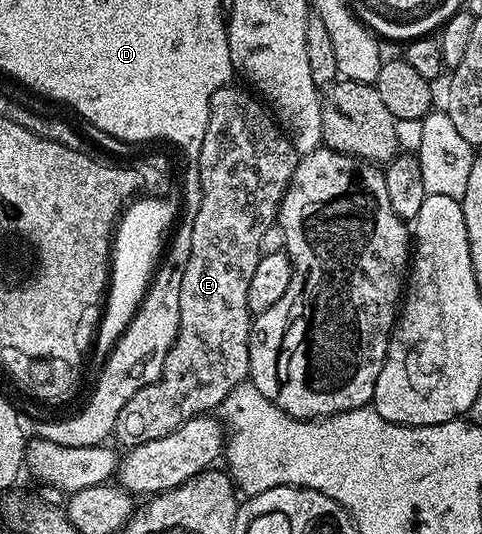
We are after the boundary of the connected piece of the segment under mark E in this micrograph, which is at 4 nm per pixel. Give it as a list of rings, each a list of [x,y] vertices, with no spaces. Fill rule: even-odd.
[[[229,85],[219,87],[210,97],[210,109],[208,110],[208,124],[206,133],[202,137],[202,149],[200,150],[200,171],[201,171],[201,189],[202,201],[198,208],[197,216],[193,223],[193,237],[191,238],[190,261],[186,264],[186,273],[183,274],[182,293],[179,294],[179,316],[178,329],[174,333],[168,352],[164,357],[164,366],[161,369],[159,379],[152,384],[147,384],[139,388],[126,405],[122,406],[122,411],[118,413],[117,428],[123,429],[124,435],[133,444],[154,441],[158,437],[166,437],[166,433],[177,431],[184,424],[185,419],[193,419],[196,415],[203,415],[211,412],[211,407],[219,408],[224,402],[224,398],[238,384],[245,382],[249,378],[248,366],[250,365],[250,329],[254,318],[252,310],[248,307],[248,294],[250,293],[250,279],[254,277],[254,269],[258,269],[258,261],[262,254],[260,246],[264,243],[264,238],[268,235],[268,230],[274,227],[280,213],[280,202],[288,188],[288,182],[294,177],[294,169],[298,162],[298,154],[294,145],[288,139],[284,129],[278,124],[272,112],[251,90]]]

